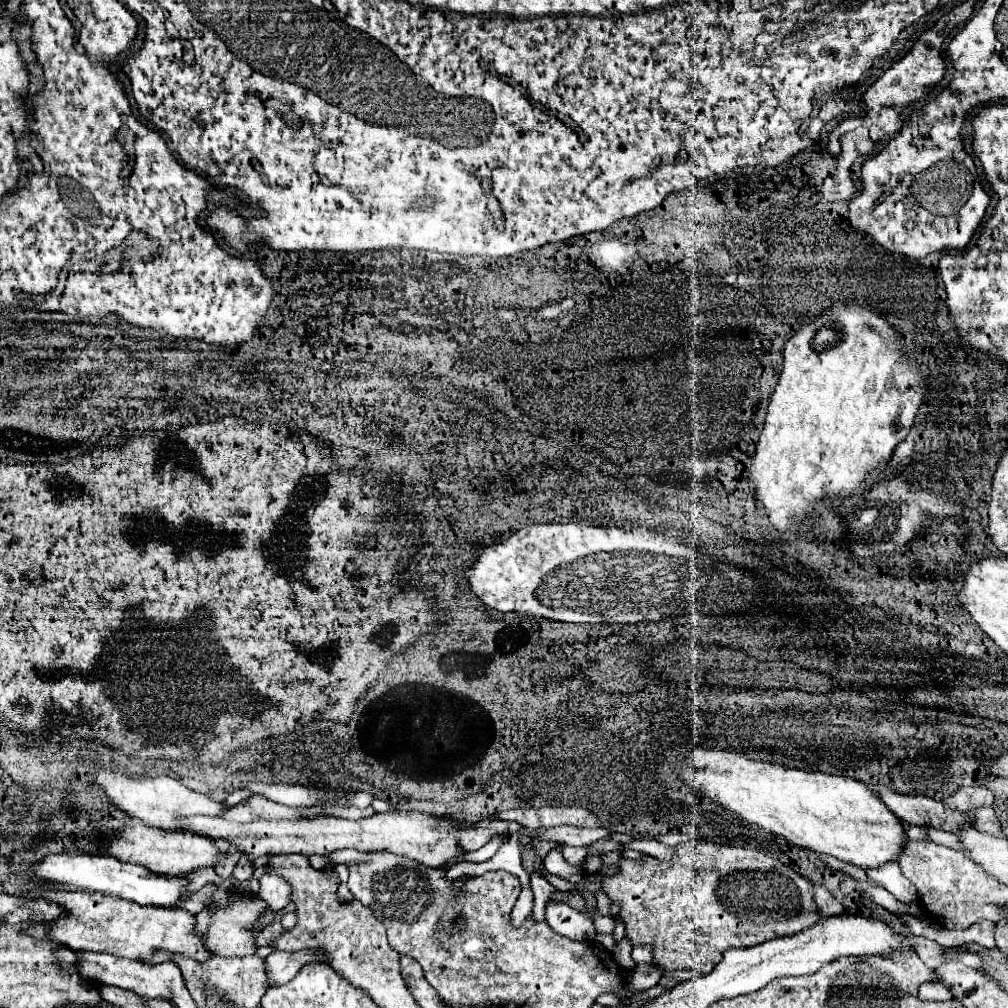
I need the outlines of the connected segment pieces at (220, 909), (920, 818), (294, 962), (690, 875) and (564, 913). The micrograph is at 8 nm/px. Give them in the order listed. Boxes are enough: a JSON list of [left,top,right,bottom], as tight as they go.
[[203,883,265,957],[873,785,967,831],[265,953,319,985],[601,841,819,973],[545,901,595,941]]

